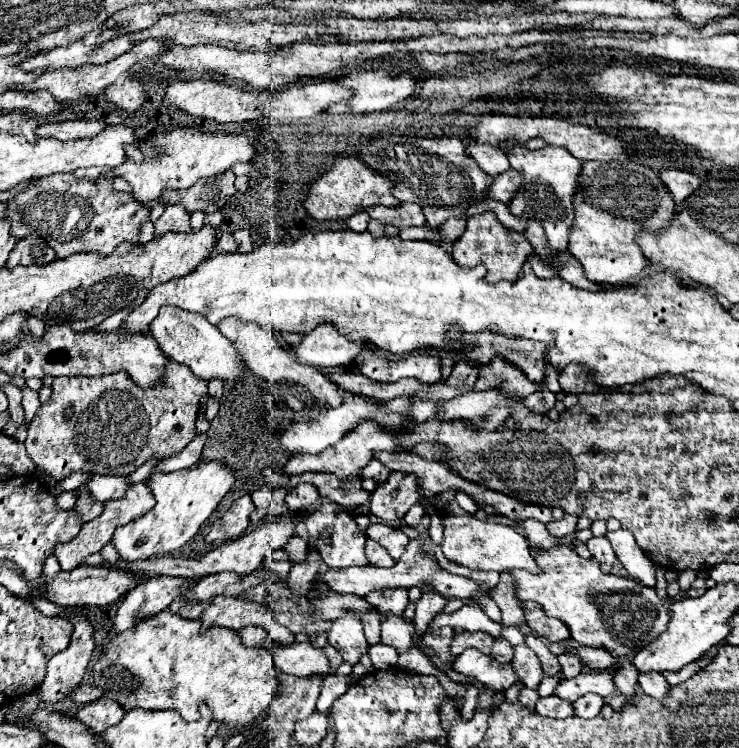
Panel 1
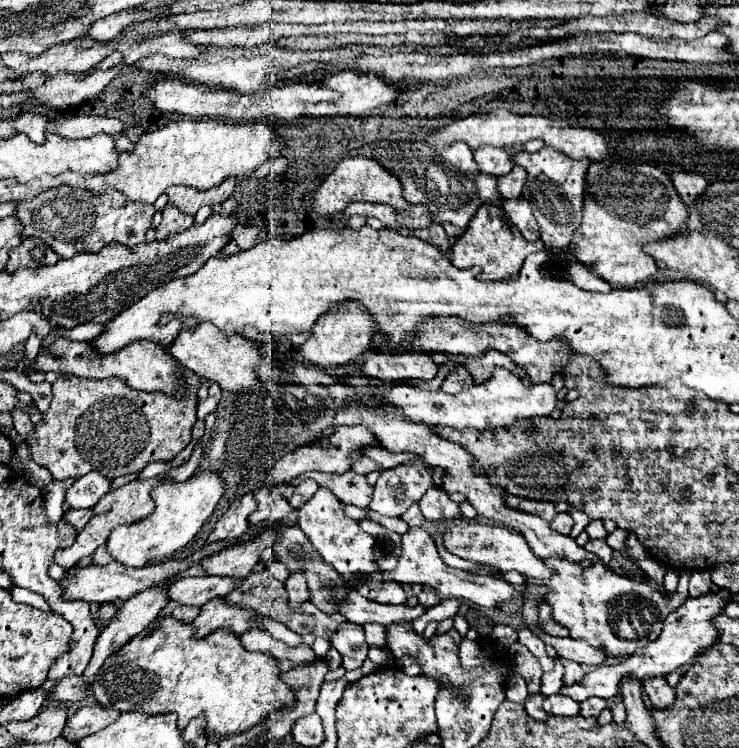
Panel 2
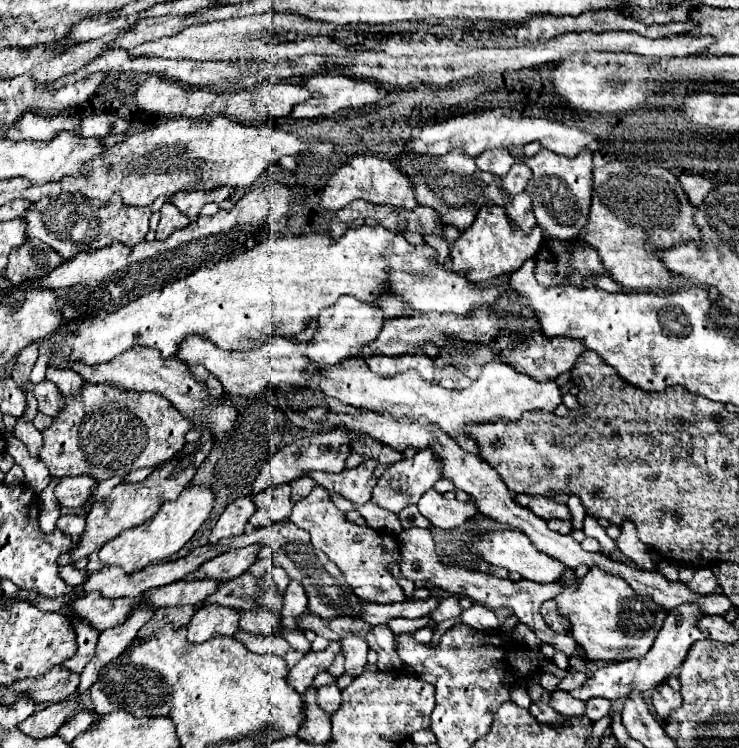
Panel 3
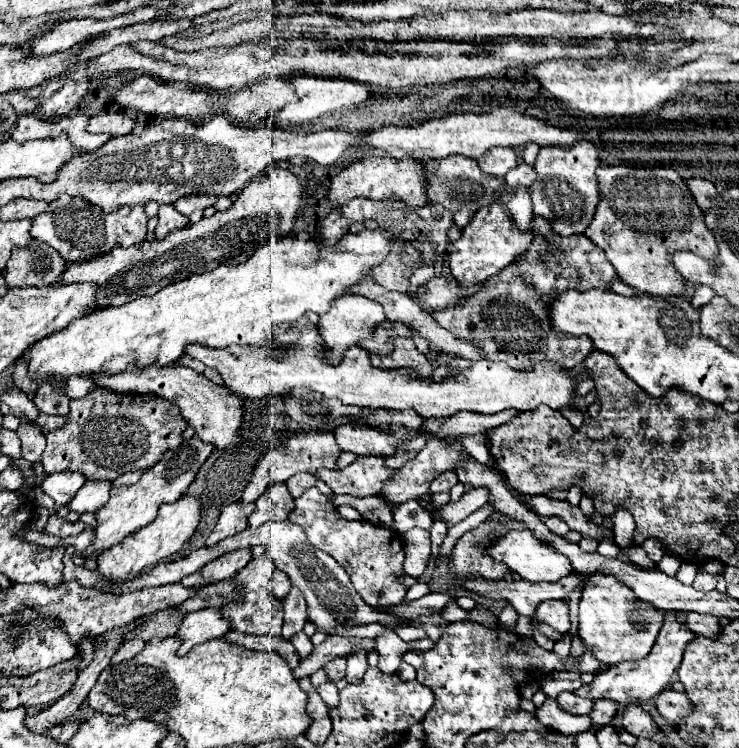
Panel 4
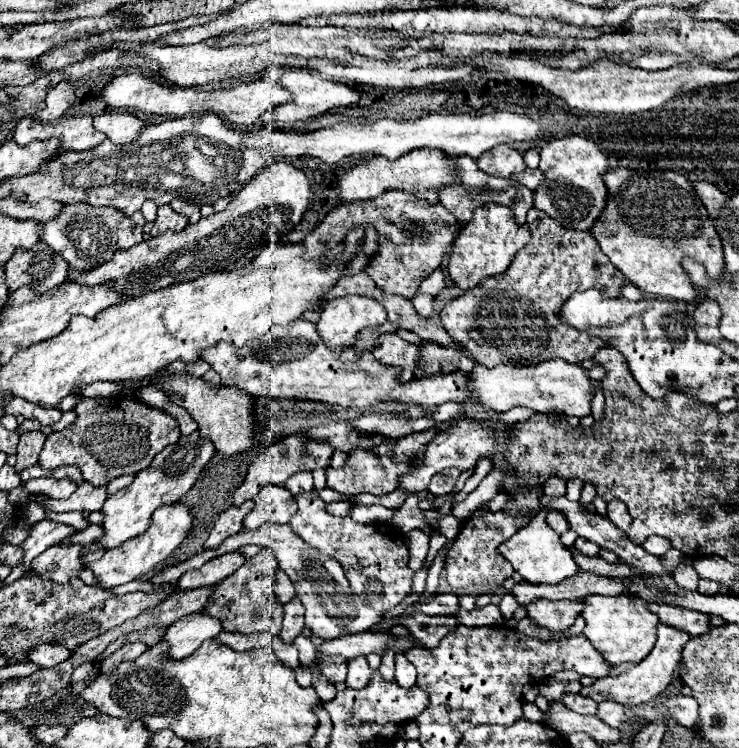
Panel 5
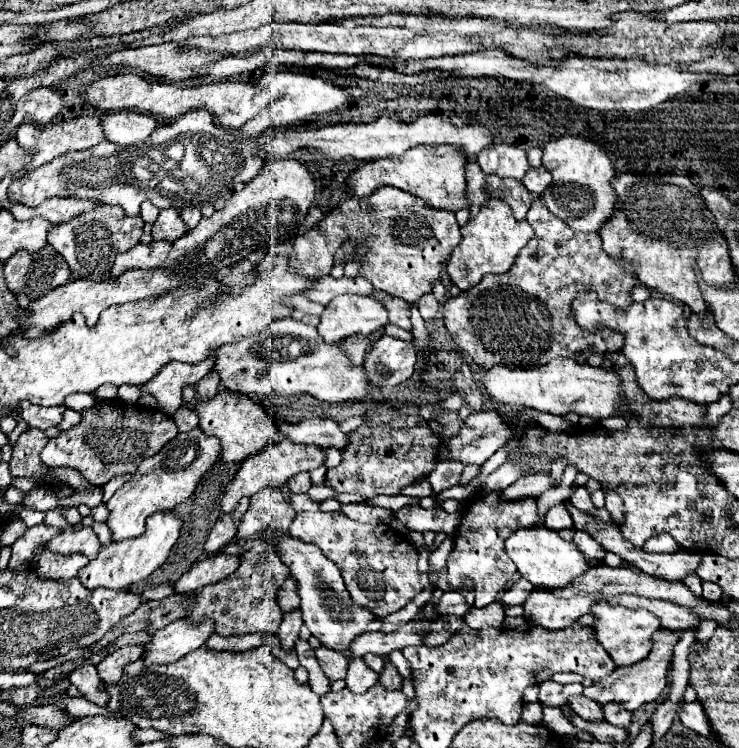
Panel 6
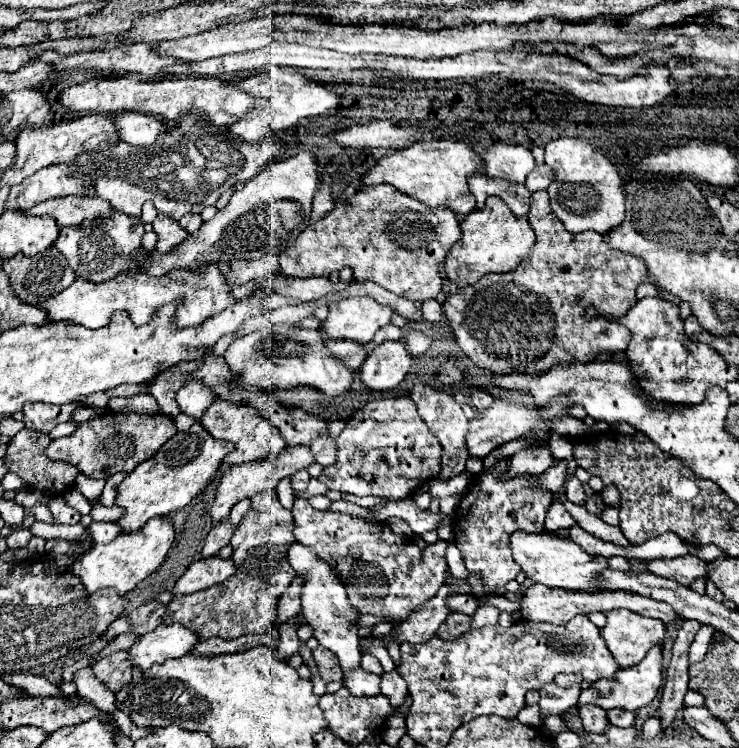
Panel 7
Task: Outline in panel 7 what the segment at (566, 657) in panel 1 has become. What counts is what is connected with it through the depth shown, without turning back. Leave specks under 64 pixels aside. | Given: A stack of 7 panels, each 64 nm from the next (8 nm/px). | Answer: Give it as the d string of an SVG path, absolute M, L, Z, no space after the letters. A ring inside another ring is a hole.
M548 682L544 688L540 688L540 710L542 710L542 716L548 716L548 714L564 714L564 710L572 708L578 700L582 692L582 686L580 684L574 684L570 688L562 688L558 686L556 682Z

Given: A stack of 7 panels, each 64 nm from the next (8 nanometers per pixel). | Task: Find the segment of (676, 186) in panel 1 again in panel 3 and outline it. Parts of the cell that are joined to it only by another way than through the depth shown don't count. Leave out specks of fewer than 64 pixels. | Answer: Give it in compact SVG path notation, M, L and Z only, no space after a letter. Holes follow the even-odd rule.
M680 174L678 176L678 182L682 186L682 190L686 192L688 200L692 206L700 206L706 198L706 194L714 188L710 180L698 176L698 174Z

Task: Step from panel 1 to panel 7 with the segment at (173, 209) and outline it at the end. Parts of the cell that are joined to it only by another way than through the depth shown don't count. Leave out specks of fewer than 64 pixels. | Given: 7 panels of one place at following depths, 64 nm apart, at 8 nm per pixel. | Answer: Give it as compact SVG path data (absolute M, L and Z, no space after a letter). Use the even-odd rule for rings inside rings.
M158 214L156 220L152 222L154 232L158 236L156 248L160 252L170 252L174 246L178 246L180 242L184 242L188 238L188 232L172 218L168 218L166 214Z

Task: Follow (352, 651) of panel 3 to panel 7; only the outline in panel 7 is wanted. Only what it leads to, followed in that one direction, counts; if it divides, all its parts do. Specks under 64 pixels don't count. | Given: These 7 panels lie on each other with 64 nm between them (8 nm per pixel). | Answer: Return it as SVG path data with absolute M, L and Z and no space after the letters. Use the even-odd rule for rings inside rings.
M356 668L356 672L348 676L346 688L352 692L352 696L376 696L380 694L380 676L366 672L364 668Z

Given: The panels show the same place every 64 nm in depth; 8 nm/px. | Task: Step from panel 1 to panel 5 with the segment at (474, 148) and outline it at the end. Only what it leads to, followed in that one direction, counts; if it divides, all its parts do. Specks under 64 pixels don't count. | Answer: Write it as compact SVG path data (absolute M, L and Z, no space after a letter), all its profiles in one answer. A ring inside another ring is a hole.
M506 144L484 152L476 162L478 162L482 172L492 174L492 176L502 176L502 178L510 178L512 174L522 172L526 166L522 154L512 150Z

